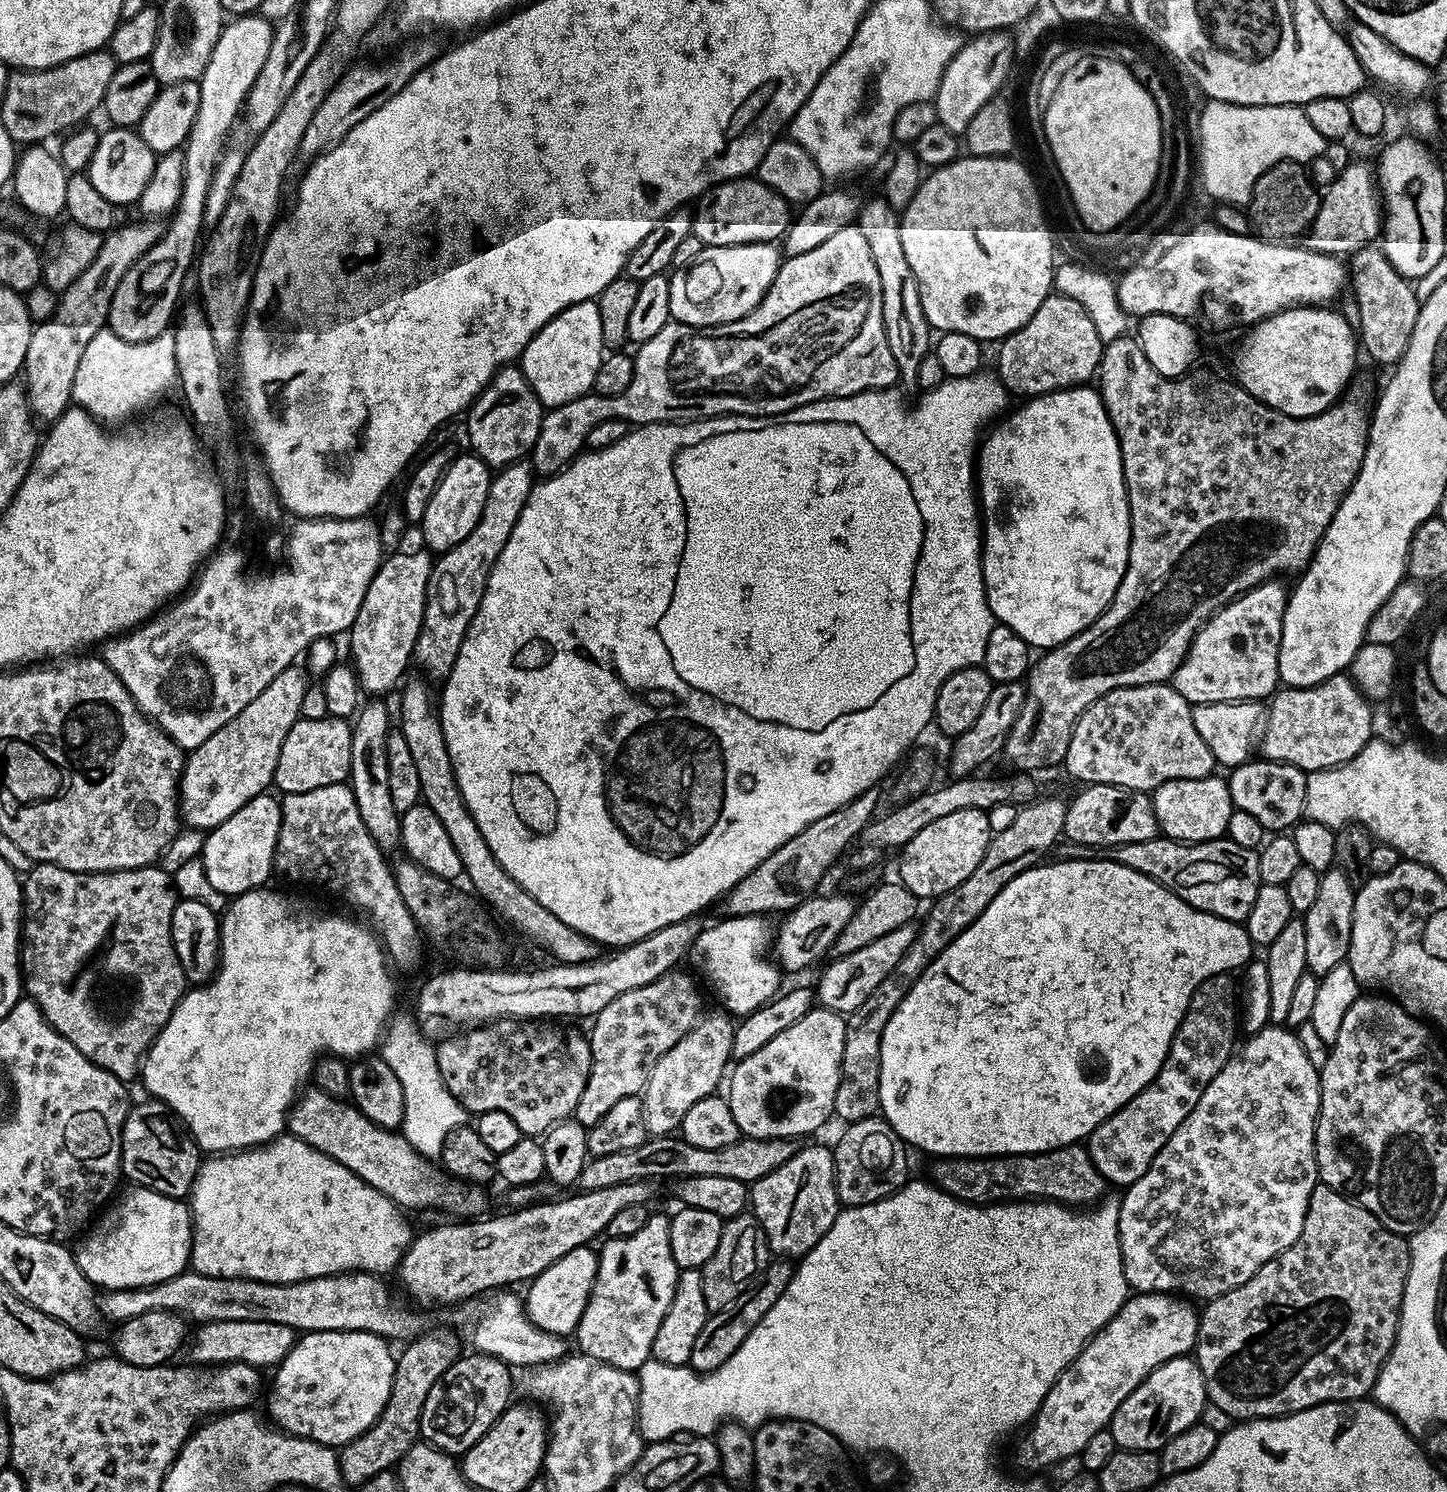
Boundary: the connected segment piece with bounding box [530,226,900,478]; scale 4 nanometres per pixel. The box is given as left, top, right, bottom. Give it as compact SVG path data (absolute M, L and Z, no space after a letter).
M858 226L838 230L822 246L814 246L814 250L806 250L806 254L787 257L781 263L774 282L766 290L762 302L750 314L738 318L729 324L718 324L710 328L693 329L675 322L670 322L654 334L645 344L639 345L635 353L636 369L632 375L630 386L617 396L597 396L587 394L574 398L564 405L549 407L542 418L542 426L538 430L538 442L534 442L530 453L530 463L533 473L547 478L567 468L577 456L581 455L586 445L586 434L598 426L598 422L606 422L606 418L622 418L629 426L645 424L667 424L669 422L687 422L690 420L711 420L713 416L780 416L784 412L794 410L798 406L806 406L819 400L833 400L835 396L853 396L859 392L869 392L875 388L891 388L900 380L900 371L894 362L894 354L890 354L890 346L884 329L882 318L882 282L878 282L878 266L874 266L874 257L870 255L870 245L862 238L862 230Z

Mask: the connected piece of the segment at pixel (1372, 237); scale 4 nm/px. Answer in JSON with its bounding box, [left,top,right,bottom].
[1303,162,1382,257]

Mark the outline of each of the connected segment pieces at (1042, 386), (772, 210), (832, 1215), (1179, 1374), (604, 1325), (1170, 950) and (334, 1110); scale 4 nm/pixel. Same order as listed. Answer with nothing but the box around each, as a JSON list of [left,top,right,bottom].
[[995,294,1106,398],[692,178,794,248],[750,1144,842,1258],[1110,1355,1208,1453],[574,1215,678,1372],[880,858,1254,1158],[286,1086,484,1213]]

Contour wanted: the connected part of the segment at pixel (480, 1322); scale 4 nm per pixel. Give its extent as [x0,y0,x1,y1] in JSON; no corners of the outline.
[464,1290,569,1370]

